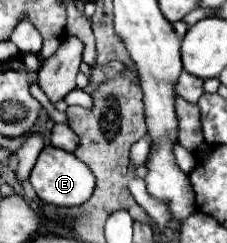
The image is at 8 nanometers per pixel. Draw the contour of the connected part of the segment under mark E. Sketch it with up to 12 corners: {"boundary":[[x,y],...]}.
{"boundary":[[46,146],[30,184],[42,202],[70,208],[94,192],[74,154]]}

